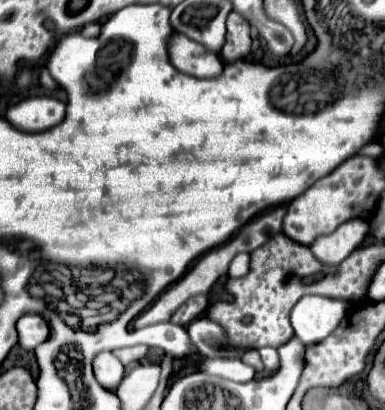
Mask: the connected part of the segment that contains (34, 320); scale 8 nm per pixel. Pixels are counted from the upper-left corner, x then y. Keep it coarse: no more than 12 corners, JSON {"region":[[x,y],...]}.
{"region":[[40,315],[18,319],[20,347],[32,351],[46,339],[48,323]]}

